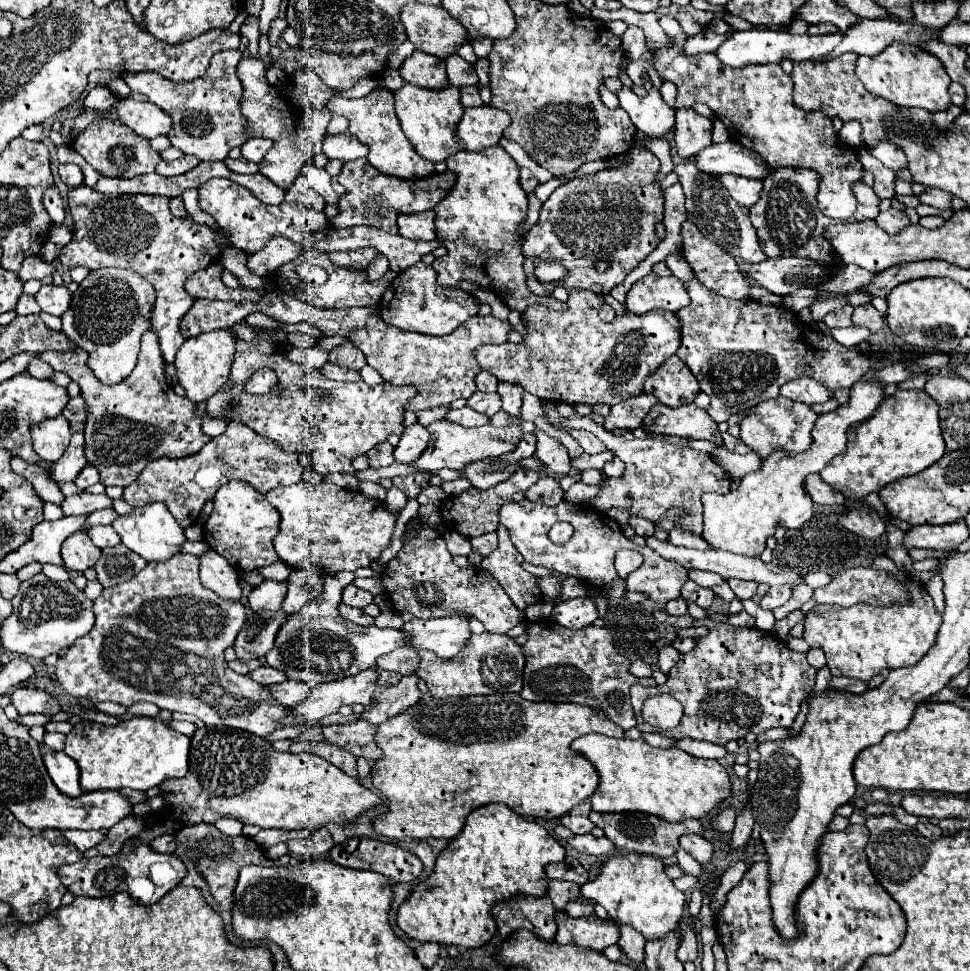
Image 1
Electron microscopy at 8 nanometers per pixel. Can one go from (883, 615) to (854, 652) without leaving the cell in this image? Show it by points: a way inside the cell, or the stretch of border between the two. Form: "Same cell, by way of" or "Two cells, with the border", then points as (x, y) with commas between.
Same cell, by way of (882, 636), (854, 651)

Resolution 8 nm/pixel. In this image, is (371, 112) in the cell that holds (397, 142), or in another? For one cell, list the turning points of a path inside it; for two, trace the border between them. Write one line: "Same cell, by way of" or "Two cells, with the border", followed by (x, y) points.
Same cell, by way of (383, 134)

